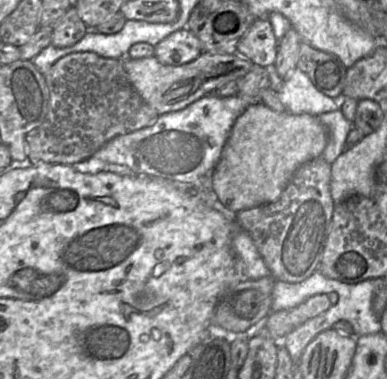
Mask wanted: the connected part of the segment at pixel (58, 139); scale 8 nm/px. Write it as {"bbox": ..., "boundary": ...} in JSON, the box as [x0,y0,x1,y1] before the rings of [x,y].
{"bbox":[26,52,159,166],"boundary":[[[74,52],[67,54],[60,59],[58,59],[48,71],[46,71],[43,76],[49,90],[49,103],[48,112],[45,116],[44,121],[40,126],[33,129],[26,135],[26,146],[27,146],[27,156],[31,160],[34,166],[39,166],[41,164],[64,164],[72,165],[92,157],[101,147],[103,147],[108,141],[116,136],[128,134],[139,130],[144,127],[153,125],[159,118],[159,114],[149,106],[135,90],[131,84],[128,75],[124,69],[124,59],[112,59],[104,58],[97,55],[94,52]]]}

